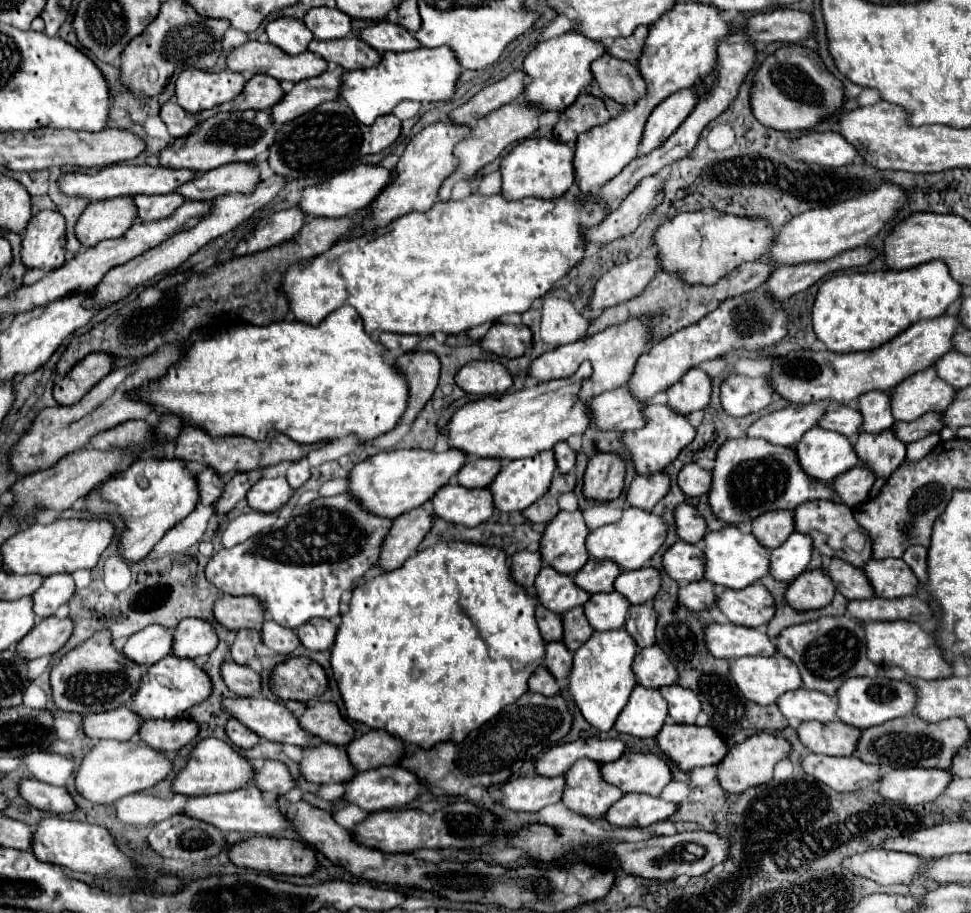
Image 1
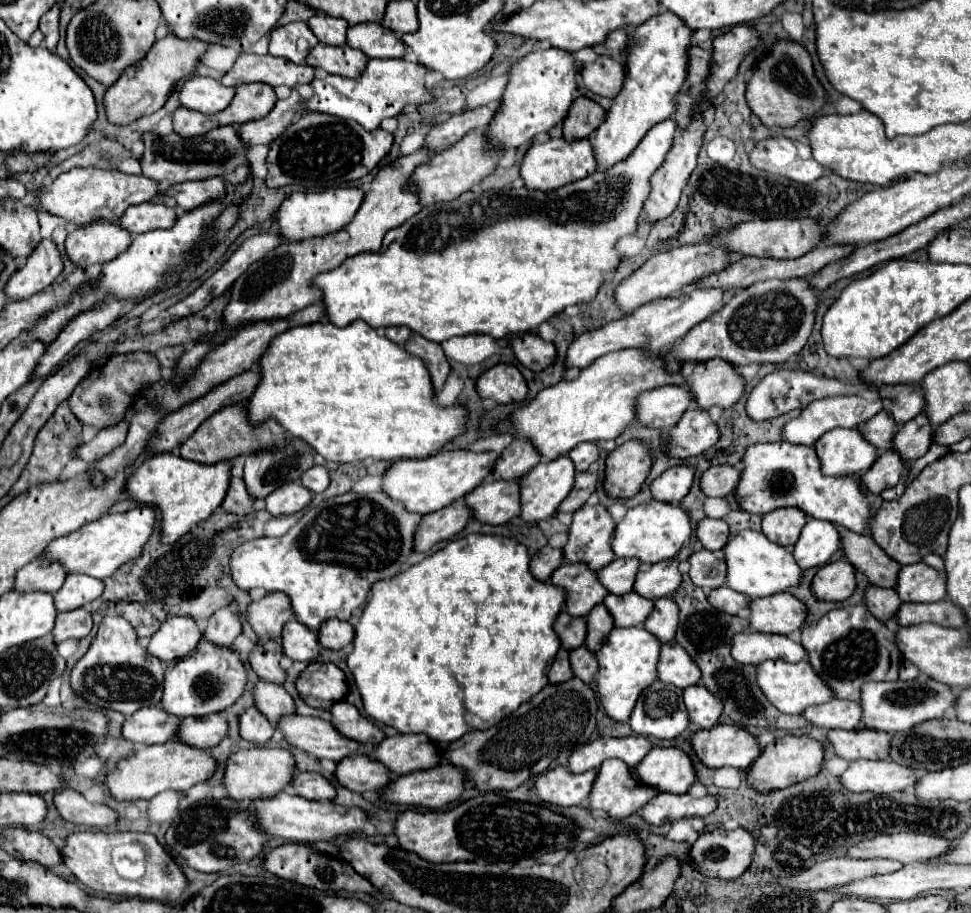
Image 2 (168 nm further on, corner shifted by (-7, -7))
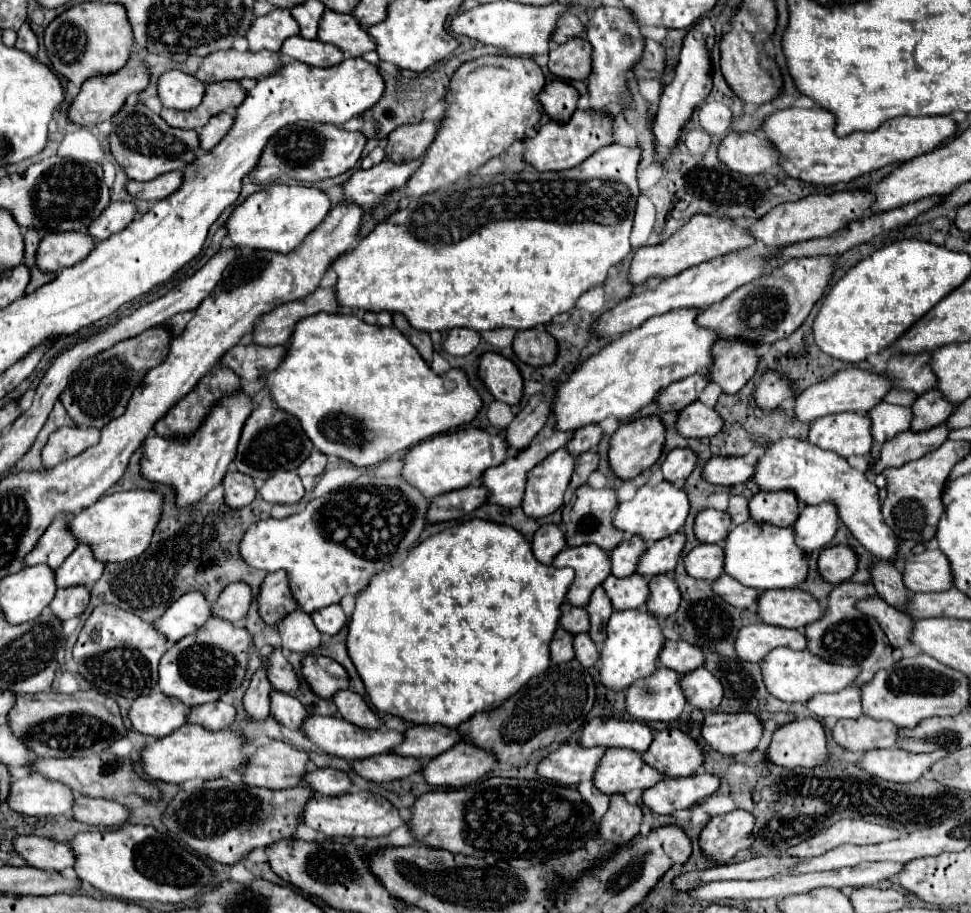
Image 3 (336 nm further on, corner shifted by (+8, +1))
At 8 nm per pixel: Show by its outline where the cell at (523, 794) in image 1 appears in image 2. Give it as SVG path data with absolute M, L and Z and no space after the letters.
M554 767L548 769L544 775L536 777L534 789L540 803L556 805L556 807L570 807L582 805L588 801L594 779L598 769L590 769L584 773L570 773L568 767Z

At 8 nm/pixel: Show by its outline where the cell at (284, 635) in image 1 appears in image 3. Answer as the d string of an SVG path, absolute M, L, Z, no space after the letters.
M299 611L289 613L277 623L281 633L281 647L293 653L309 653L315 651L321 643L321 633L311 621L311 615Z

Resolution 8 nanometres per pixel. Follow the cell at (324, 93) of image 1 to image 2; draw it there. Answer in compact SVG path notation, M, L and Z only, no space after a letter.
M292 89L292 95L288 99L276 101L274 109L266 117L238 125L240 139L248 147L270 145L272 139L276 139L276 135L282 135L288 123L296 117L296 99L300 99L300 95L296 89Z

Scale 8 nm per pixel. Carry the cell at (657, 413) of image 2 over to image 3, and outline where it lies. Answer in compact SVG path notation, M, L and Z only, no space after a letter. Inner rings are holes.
M693 375L693 377L685 377L677 383L667 385L667 389L661 389L661 393L655 397L655 403L659 405L661 411L681 411L685 405L693 403L699 393L705 389L705 385L709 383L707 375ZM697 383L697 389L695 389Z

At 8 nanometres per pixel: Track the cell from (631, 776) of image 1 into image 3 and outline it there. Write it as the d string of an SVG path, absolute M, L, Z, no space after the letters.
M679 729L657 731L653 743L641 757L665 777L689 777L703 765L703 753L697 741Z

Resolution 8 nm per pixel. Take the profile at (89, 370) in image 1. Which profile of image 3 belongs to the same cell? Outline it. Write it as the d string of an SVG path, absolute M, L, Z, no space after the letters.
M151 327L137 337L119 341L113 349L107 349L93 359L87 359L69 379L69 385L61 393L59 401L65 405L65 411L79 427L105 427L111 419L119 417L135 387L143 381L145 373L151 367L157 367L165 361L169 351L171 333L165 327Z

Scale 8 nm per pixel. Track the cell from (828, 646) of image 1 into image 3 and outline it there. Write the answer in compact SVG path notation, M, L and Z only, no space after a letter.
M845 581L837 585L825 603L825 615L817 619L817 623L805 625L805 637L807 637L807 651L813 655L825 659L827 663L841 663L841 665L851 665L851 667L861 667L861 675L853 681L855 687L861 687L867 683L879 669L889 669L893 665L891 659L891 643L877 625L875 619L865 617L855 609L855 601L873 595L875 589L865 583L851 583Z

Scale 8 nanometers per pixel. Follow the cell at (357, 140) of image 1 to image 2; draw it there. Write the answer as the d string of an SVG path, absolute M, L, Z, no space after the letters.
M302 115L294 119L286 131L270 143L268 151L268 187L284 187L296 183L306 189L342 187L368 175L392 147L392 133L364 131L358 123L332 119L330 115Z

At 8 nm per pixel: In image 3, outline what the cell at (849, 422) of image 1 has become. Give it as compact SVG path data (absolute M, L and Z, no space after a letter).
M881 401L877 403L877 407L869 409L867 415L871 419L871 435L877 443L885 443L893 439L897 433L909 429L909 419L911 419L909 407Z

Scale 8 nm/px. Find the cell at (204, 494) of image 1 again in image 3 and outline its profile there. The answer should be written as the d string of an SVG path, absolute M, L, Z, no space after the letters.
M227 473L223 479L223 487L225 487L225 505L229 509L241 509L245 505L249 505L255 495L255 483L249 475L241 475L241 473Z

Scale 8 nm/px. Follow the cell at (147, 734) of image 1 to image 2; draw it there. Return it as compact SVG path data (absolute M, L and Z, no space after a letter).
M220 713L200 717L200 719L182 719L180 739L188 739L192 747L212 749L228 735L228 721Z

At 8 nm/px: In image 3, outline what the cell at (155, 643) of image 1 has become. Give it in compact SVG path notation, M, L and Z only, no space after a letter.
M185 593L169 605L165 615L161 615L153 625L169 643L173 643L197 631L197 627L201 627L209 617L211 603L207 603L201 593Z

